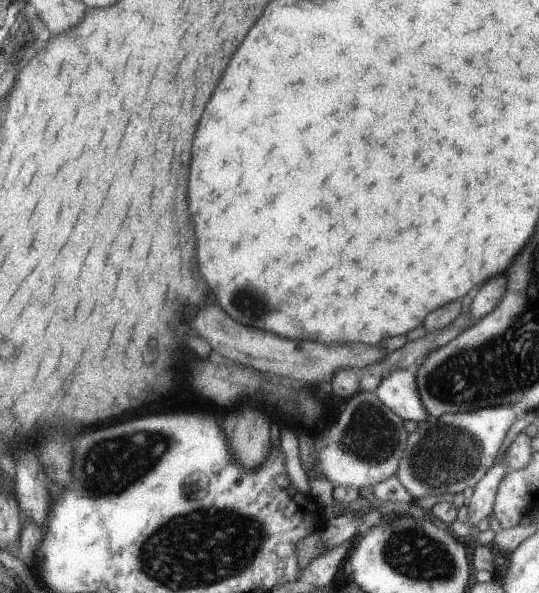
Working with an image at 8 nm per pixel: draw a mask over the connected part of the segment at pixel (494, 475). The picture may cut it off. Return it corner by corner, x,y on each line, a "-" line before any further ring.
501,458
474,488
473,496
470,498
468,507
468,522
460,522
455,520
450,525
450,530
453,530
457,537
467,537
470,534
470,529
477,527
481,520
487,519
493,511
495,505
495,494
497,494
497,486
505,477
508,471
508,466
505,460

